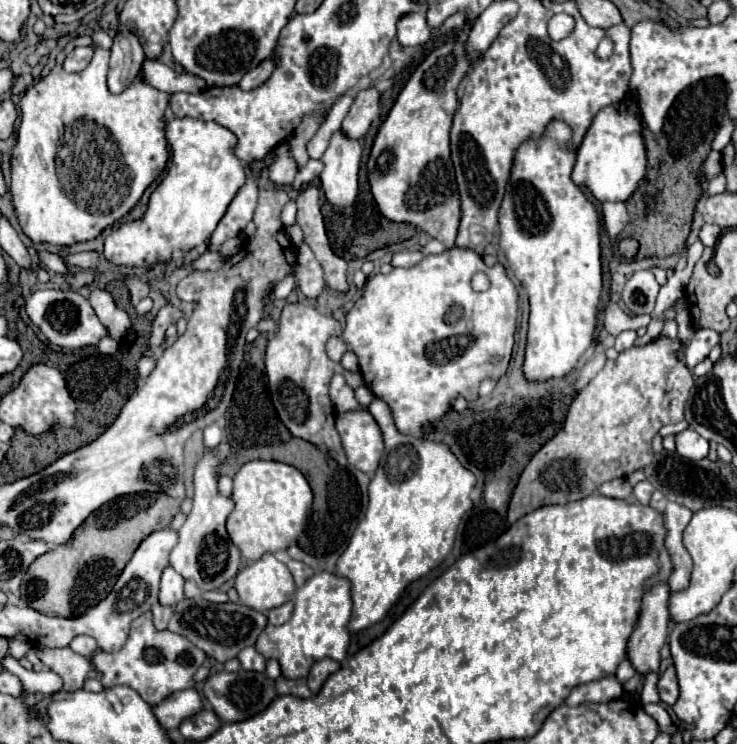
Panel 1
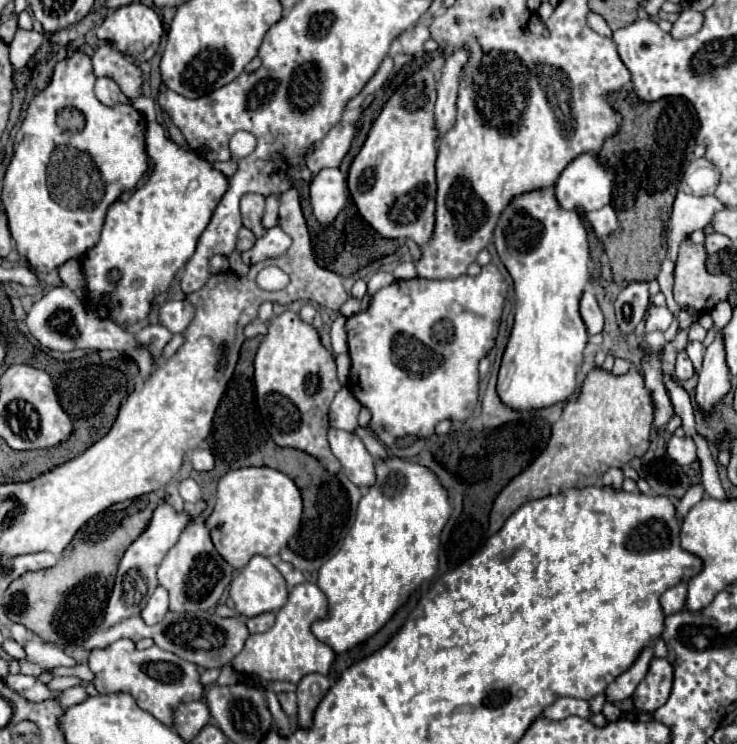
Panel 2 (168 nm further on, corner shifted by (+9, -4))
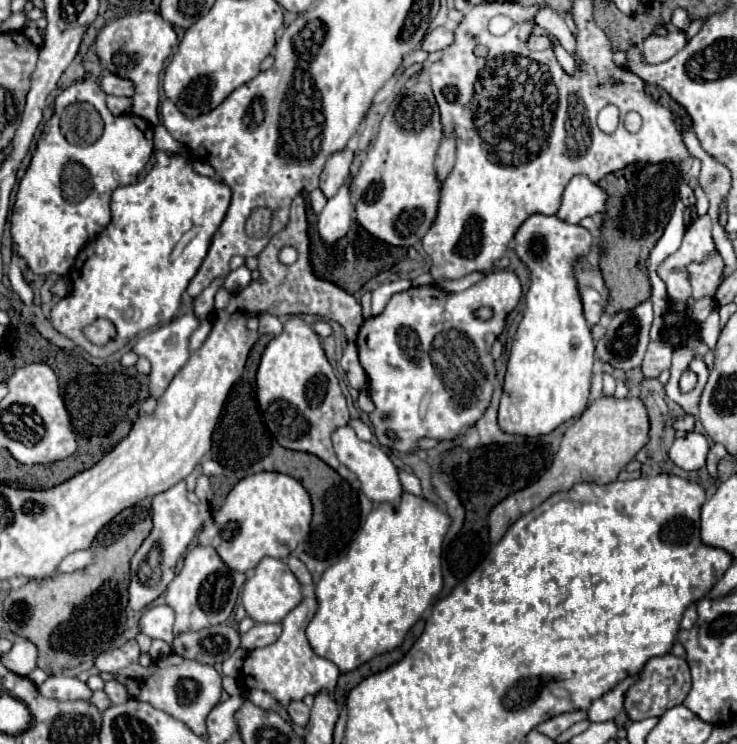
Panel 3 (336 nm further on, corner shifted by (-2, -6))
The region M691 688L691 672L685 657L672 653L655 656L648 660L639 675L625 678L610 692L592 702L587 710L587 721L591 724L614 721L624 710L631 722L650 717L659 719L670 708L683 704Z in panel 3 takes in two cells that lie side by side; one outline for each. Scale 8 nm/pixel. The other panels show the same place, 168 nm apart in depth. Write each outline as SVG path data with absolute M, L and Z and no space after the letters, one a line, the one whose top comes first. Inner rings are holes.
M672 653L655 656L648 660L638 679L628 687L624 694L624 710L631 722L662 715L674 706L683 704L684 699L692 688L691 672L685 657Z
M638 675L625 678L610 692L592 702L587 710L587 721L591 722L591 724L614 721L624 711L625 691L636 679L638 679Z

